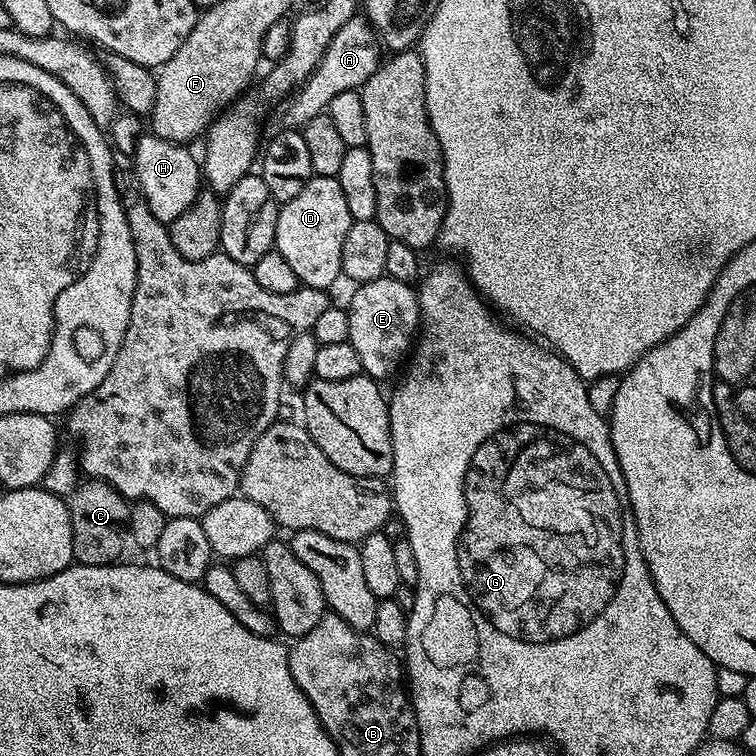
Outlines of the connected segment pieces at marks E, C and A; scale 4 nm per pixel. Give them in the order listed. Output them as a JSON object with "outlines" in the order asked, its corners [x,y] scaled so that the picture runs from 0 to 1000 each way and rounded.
{"outlines":[[[[512,362],[475,377],[470,385],[466,398],[459,398],[458,402],[463,421],[460,450],[468,458],[468,463],[474,463],[474,475],[481,485],[480,496],[491,497],[499,505],[508,505],[512,497],[525,496],[532,478],[541,470],[552,448],[556,431],[556,393],[546,377],[526,373]]],[[[134,635],[106,638],[95,655],[89,657],[90,679],[95,692],[95,739],[114,749],[152,746],[164,730],[164,718],[171,718],[169,687],[173,675],[171,663]]],[[[472,19],[462,24],[444,45],[440,54],[431,63],[419,90],[407,101],[397,115],[380,128],[381,132],[370,143],[372,171],[401,171],[410,156],[433,144],[437,130],[454,122],[470,122],[481,115],[484,107],[503,91],[505,83],[504,60],[495,46],[495,38],[480,20]]]]}

